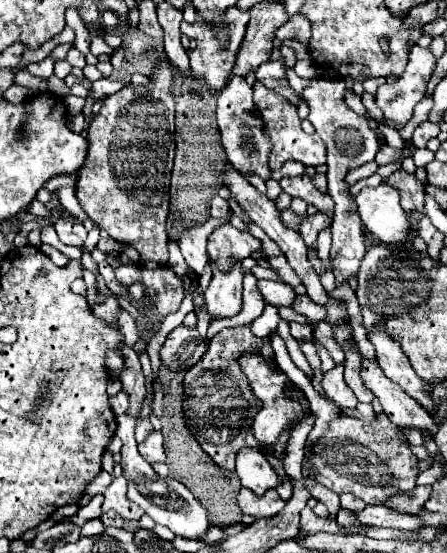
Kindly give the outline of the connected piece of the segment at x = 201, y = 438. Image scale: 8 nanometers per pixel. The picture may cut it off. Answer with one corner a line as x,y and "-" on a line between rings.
237,326
237,328
225,328
219,334
215,334
213,340
207,346
207,352
203,354
203,360
199,364
195,364
185,374
185,380
183,380
183,396
185,396
183,398
183,418
185,418
185,426
195,436
195,440
199,442
203,452
211,460
215,460
215,464
219,464
219,468
223,468
223,470
235,470
235,456
237,456
237,452
241,448
255,448
255,450
259,450
263,454
267,452
267,448
263,448
263,444
259,440
255,440
255,436
251,432
253,418
263,408
263,404
261,404
259,398
255,398
255,394
253,394
253,390
249,386
249,380
247,380
247,376
243,374
243,370
239,366
239,358
243,354
261,354
273,370
277,368
277,364
273,362
275,352
271,348
271,336
257,338
251,332
249,326

